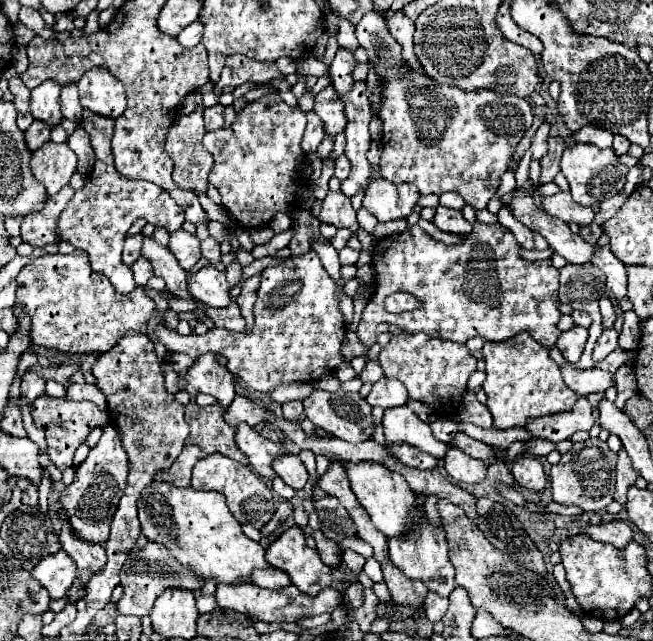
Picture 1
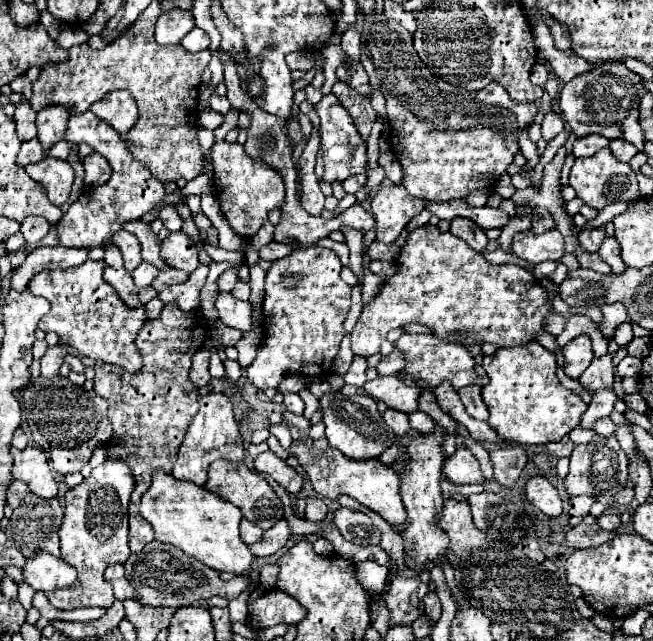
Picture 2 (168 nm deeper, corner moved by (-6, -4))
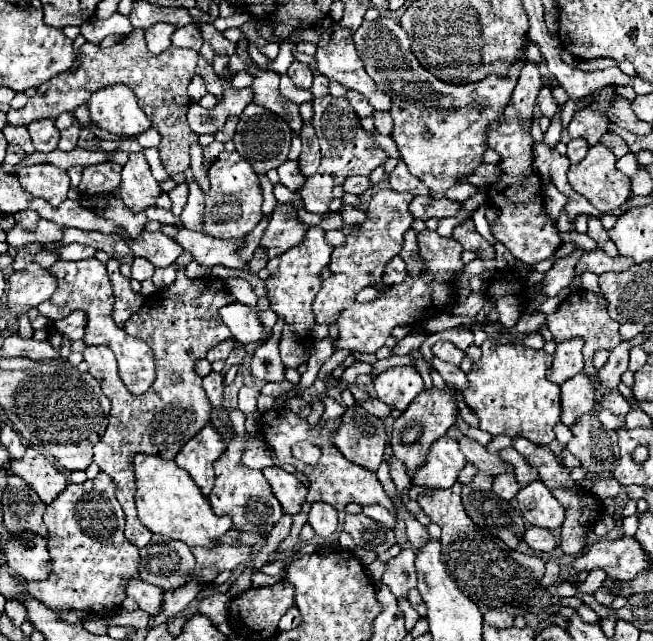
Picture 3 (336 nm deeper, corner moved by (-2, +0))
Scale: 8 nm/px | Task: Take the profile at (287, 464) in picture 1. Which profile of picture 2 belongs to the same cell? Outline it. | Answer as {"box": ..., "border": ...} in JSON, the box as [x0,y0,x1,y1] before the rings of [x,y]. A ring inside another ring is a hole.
{"box":[306,497,328,521],"border":[[[306,497],[306,519],[324,521],[328,515],[328,507],[320,497]]]}

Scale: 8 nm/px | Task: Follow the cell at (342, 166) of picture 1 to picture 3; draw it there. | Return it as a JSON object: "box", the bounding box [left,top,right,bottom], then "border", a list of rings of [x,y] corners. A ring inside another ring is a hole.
{"box":[344,175,370,195],"border":[[[354,175],[354,177],[348,177],[344,181],[344,191],[346,193],[354,193],[354,195],[364,195],[368,189],[370,189],[370,179],[368,177],[360,177],[360,175]]]}

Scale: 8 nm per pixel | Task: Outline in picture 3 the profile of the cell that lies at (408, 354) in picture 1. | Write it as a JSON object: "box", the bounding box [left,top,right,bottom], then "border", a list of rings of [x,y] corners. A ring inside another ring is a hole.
{"box":[434,341,464,365],"border":[[[438,341],[436,345],[434,345],[434,355],[436,357],[440,357],[442,361],[450,361],[450,363],[454,363],[454,365],[460,365],[460,361],[464,359],[464,351],[460,351],[456,345],[452,345],[452,343],[448,343],[448,341]]]}

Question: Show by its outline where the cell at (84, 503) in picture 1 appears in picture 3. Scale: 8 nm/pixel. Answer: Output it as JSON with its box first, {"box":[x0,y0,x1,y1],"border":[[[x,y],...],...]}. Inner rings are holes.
{"box":[26,473,140,617],"border":[[[98,473],[80,485],[70,483],[56,501],[52,501],[44,511],[44,525],[48,529],[48,551],[52,561],[52,573],[44,581],[30,581],[26,589],[32,597],[42,601],[54,611],[86,611],[94,617],[108,617],[126,599],[124,587],[128,579],[140,579],[138,559],[140,551],[128,543],[124,537],[124,511],[116,499],[116,485],[106,473]]]}

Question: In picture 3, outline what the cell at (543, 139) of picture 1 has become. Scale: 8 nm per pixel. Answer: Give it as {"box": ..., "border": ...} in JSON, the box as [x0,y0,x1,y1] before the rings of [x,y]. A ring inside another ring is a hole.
{"box":[538,87,558,117],"border":[[[542,87],[542,89],[540,89],[538,107],[540,107],[540,111],[542,111],[544,117],[554,117],[554,113],[556,113],[556,109],[558,109],[558,103],[556,103],[556,99],[552,97],[550,87]]]}

